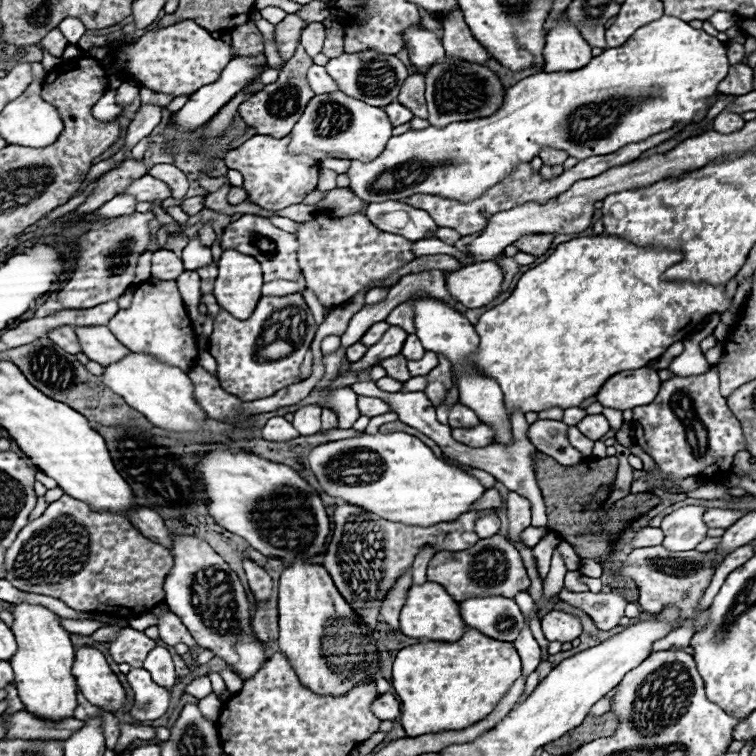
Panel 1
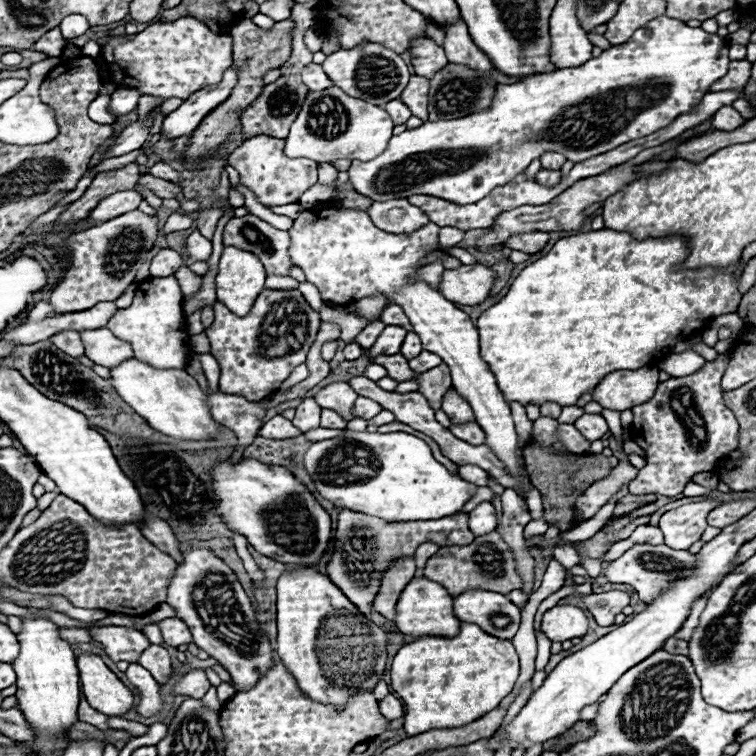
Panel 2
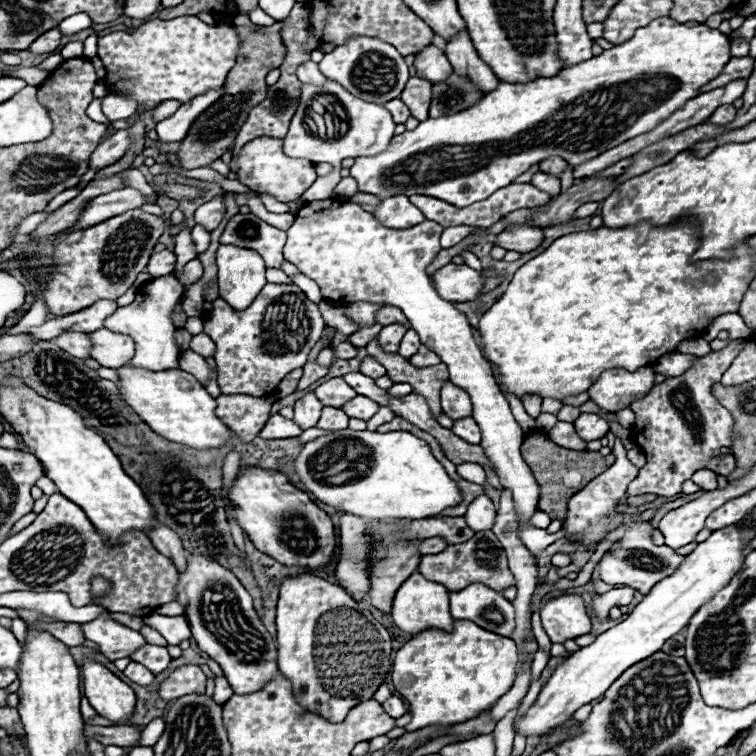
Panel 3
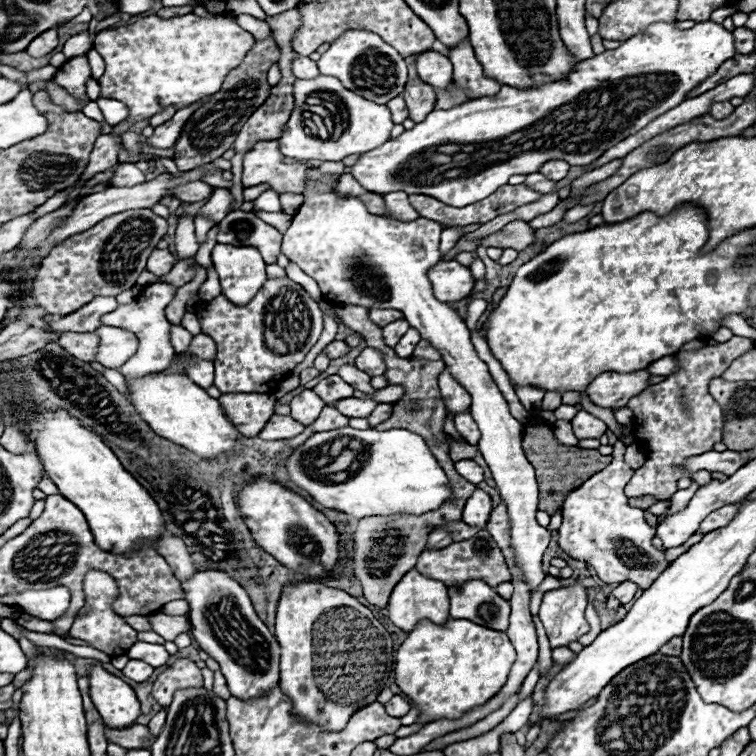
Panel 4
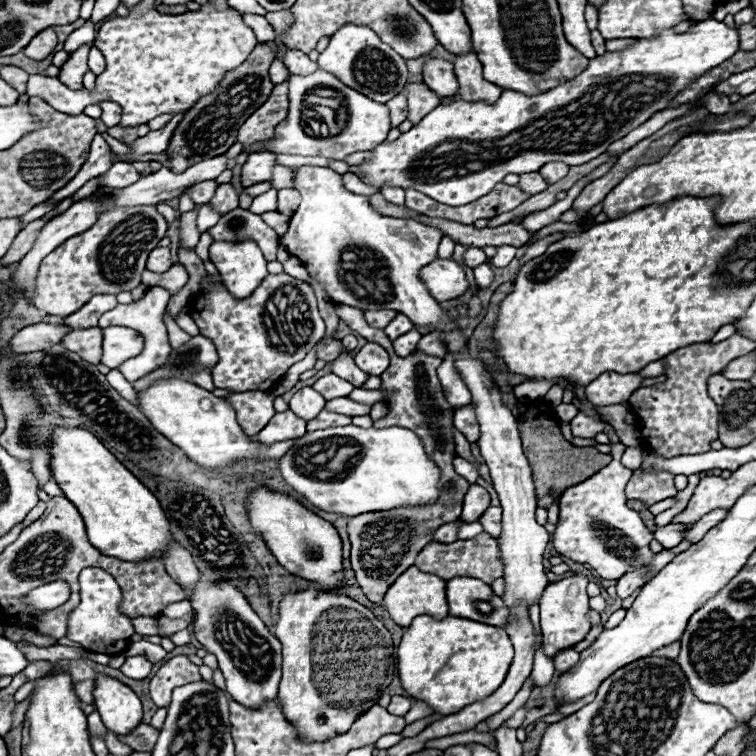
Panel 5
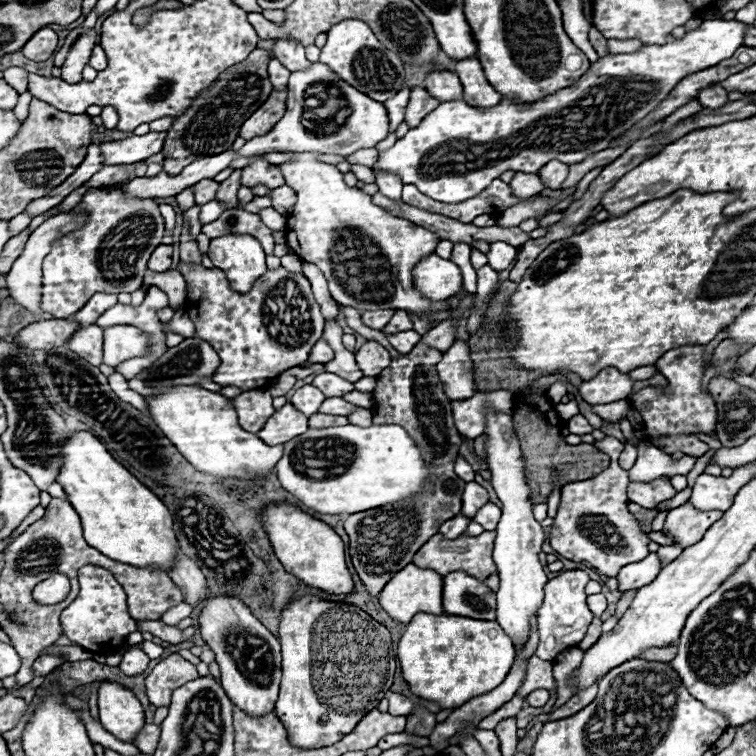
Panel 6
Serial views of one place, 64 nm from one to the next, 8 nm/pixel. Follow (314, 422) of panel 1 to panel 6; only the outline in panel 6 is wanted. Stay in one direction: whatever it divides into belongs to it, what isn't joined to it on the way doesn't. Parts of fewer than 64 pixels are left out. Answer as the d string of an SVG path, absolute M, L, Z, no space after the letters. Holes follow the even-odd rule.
M306 384L302 388L296 390L296 394L292 396L292 404L306 416L312 416L318 412L318 404L322 404L322 400L326 400L326 396L312 384Z

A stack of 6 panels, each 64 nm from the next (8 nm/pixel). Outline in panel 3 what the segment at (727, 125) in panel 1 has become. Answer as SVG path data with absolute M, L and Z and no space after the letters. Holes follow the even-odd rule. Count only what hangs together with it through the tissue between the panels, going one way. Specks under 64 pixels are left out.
M722 104L714 110L710 120L714 120L714 124L728 124L730 120L734 120L734 116L736 116L736 108L730 104Z

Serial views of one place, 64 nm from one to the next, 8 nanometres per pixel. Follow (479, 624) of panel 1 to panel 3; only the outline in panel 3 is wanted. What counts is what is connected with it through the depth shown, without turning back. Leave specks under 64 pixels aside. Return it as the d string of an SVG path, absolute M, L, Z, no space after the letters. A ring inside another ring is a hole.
M470 584L464 590L450 592L450 614L452 618L460 620L474 620L482 624L482 628L490 628L490 632L502 632L502 636L510 636L514 630L514 608L512 604L496 590L484 584ZM488 608L498 610L504 616L502 624L494 624L484 618Z

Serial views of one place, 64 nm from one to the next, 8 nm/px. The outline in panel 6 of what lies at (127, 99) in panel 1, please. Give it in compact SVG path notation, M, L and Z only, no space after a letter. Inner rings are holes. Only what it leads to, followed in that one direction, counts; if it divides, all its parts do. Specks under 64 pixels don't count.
M110 106L102 108L100 118L102 118L102 124L104 124L104 128L106 128L106 130L116 128L116 124L118 124L118 114L116 114L116 110L114 110L114 108L110 108Z

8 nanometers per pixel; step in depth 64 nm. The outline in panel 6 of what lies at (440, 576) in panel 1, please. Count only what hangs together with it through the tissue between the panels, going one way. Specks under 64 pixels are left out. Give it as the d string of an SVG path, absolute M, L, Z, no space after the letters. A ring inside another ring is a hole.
M484 532L480 536L460 536L460 538L454 538L454 540L448 540L442 534L434 534L416 552L416 556L414 556L412 562L418 564L420 568L434 568L442 576L446 576L448 572L464 570L464 572L470 572L470 576L474 576L478 580L486 580L492 572L496 572L496 566L492 562L494 538L496 538L496 532Z

